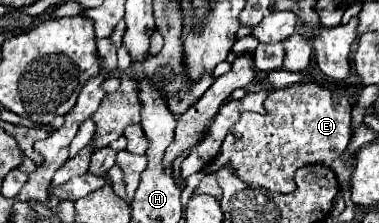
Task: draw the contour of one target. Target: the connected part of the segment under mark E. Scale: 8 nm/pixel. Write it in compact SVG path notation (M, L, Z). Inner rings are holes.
M299 82L299 84L291 84L287 88L281 88L281 90L273 90L273 92L269 92L269 96L265 100L265 110L267 110L265 114L255 114L255 112L241 114L237 124L227 134L227 138L221 146L221 154L217 154L217 158L213 160L213 164L209 164L209 168L205 168L205 172L215 172L223 166L233 166L241 180L255 184L255 186L263 186L271 192L285 192L287 194L297 188L295 180L293 180L297 168L307 166L307 164L329 166L331 160L341 156L349 144L351 102L343 94L337 94L323 84Z

